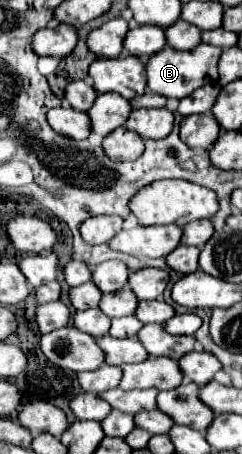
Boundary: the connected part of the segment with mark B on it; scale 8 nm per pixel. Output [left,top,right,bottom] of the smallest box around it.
[146,44,222,100]

